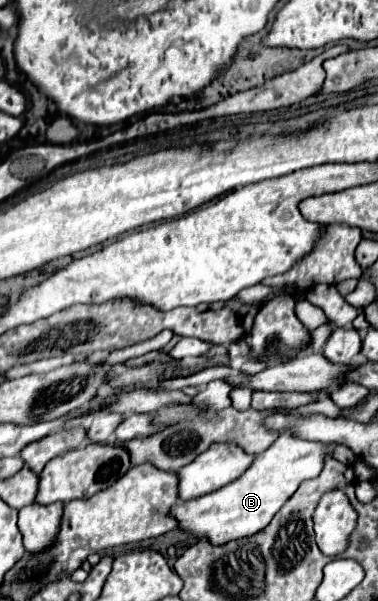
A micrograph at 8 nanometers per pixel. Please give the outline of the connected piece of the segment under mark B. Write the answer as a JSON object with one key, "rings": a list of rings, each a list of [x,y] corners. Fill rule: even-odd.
{"rings":[[[286,431],[266,451],[256,455],[254,463],[242,477],[226,485],[224,489],[202,495],[194,501],[174,505],[172,517],[180,521],[180,527],[184,531],[190,531],[194,537],[206,535],[210,541],[214,541],[214,545],[254,535],[270,523],[276,511],[296,493],[302,481],[320,475],[326,457],[330,457],[332,453],[332,445],[306,441]]]}

